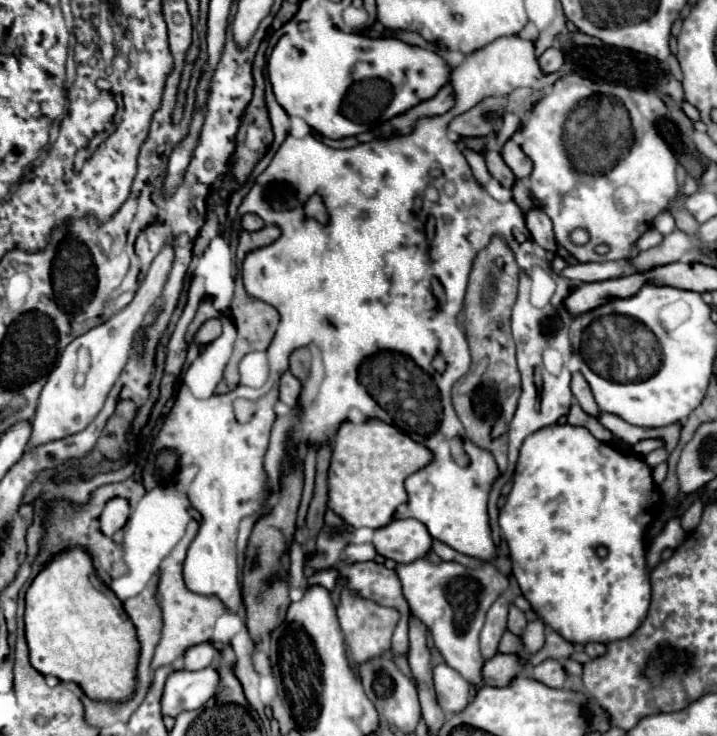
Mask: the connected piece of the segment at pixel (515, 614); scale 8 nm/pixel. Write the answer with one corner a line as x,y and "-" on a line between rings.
511,604
511,608
509,608
509,622
507,622
507,628
509,628
513,634
521,636
523,630
525,630
525,624
527,624
525,614
523,614
517,606

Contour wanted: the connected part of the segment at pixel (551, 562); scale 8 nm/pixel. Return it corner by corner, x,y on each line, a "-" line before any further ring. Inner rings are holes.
553,424
553,426
545,426
533,434
529,434
529,438
525,438
521,450
519,450
519,460
515,466
515,474
513,474
513,488
507,496
505,506
499,512
499,526
503,532
503,538
509,546
509,558
511,558
511,572
523,592
523,596
529,600
531,608
541,616
541,620
551,626
557,634
561,634
567,642
571,644
589,644
589,642
615,642
617,638
629,638
629,634
633,634
633,630
637,630
637,626
645,620
645,614
649,610
649,602
651,602
651,582
649,582
649,568
647,568
647,540
645,540
645,532
651,524
651,520
655,518
655,510
659,506
653,508
653,492
659,492
659,486
653,480
653,470
649,468
649,464
635,454
623,454
621,450
605,444
605,442
597,442
597,438
593,438
593,434
589,434
589,430
585,430
583,426
569,426
569,424

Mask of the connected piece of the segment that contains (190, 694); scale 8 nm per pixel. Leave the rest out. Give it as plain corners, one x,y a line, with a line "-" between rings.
215,668
205,670
177,670
167,678
161,708
165,716
177,716
185,710
201,708
219,688
219,674

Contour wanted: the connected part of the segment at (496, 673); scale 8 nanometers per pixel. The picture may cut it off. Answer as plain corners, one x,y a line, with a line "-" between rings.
495,654
483,666
483,680
489,686
509,686
523,670
525,666
521,666
517,654

